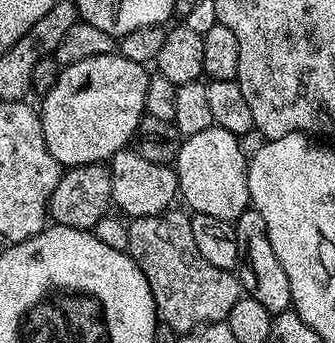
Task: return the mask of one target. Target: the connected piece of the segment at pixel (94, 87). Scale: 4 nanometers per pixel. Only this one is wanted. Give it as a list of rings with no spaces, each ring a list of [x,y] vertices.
[[[117,54],[84,58],[84,62],[65,65],[62,73],[54,80],[54,85],[46,92],[46,101],[40,104],[44,142],[56,158],[56,162],[66,168],[79,168],[82,164],[101,164],[109,161],[120,149],[127,147],[134,139],[134,131],[142,121],[146,110],[146,95],[151,73],[147,65],[128,62],[128,58]]]

